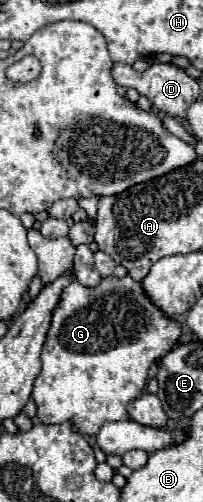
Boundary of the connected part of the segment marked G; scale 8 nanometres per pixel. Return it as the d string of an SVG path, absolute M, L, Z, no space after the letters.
M128 274L124 278L104 278L100 286L96 288L86 288L86 286L80 286L76 280L64 288L64 294L62 294L62 300L58 304L58 308L54 310L52 314L52 324L50 324L50 330L48 330L48 340L44 344L44 350L42 350L42 372L40 376L36 378L34 382L34 390L32 390L32 400L36 402L36 418L44 424L64 424L64 422L72 422L74 428L80 432L80 434L98 434L100 426L104 422L112 422L112 420L126 420L128 418L128 412L126 412L126 406L132 398L140 398L140 394L144 392L146 388L146 380L148 380L148 368L154 360L162 358L180 338L180 324L168 316L164 316L150 300L148 296L144 294L144 288L140 282L134 282L132 278L128 278Z

